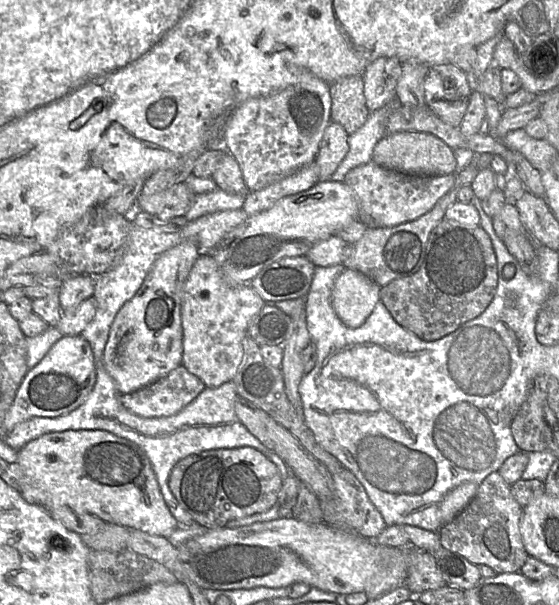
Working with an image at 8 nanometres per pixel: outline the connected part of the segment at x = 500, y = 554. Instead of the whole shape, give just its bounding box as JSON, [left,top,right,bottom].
[439,472,529,573]

